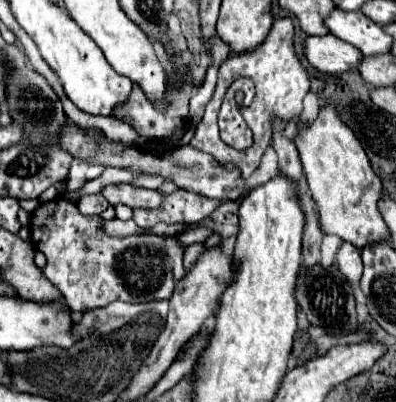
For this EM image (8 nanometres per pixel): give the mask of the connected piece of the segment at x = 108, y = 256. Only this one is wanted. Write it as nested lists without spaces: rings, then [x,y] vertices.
[[[72,161],[66,193],[40,205],[30,221],[32,241],[48,259],[42,269],[44,275],[62,291],[70,309],[78,315],[94,307],[106,307],[112,301],[146,303],[168,299],[176,285],[164,253],[164,237],[130,235],[114,239],[100,229],[100,217],[86,217],[78,210],[78,190],[88,179],[100,177],[104,169],[104,165],[94,161]]]

